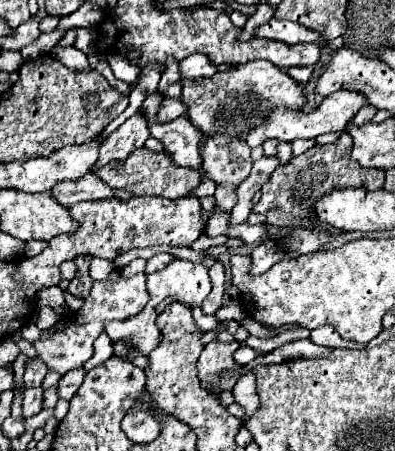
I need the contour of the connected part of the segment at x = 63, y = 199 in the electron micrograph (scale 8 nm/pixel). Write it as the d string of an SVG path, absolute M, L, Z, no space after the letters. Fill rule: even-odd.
M87 173L85 177L81 177L81 181L61 181L61 185L55 185L51 189L53 197L63 205L63 207L71 207L79 201L95 201L95 199L121 199L121 201L129 201L131 197L135 197L133 193L125 191L125 189L113 189L109 185L105 185L103 181L97 181L97 177L93 177L93 173Z

